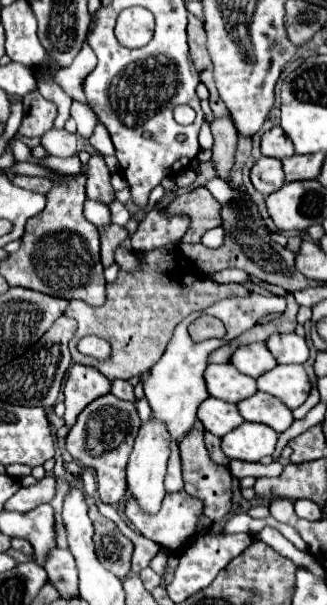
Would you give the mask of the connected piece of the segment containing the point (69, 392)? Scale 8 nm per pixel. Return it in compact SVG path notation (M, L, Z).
M72 365L70 371L68 371L68 379L66 379L66 383L64 383L64 403L66 403L64 419L66 419L66 427L70 429L70 427L76 423L76 417L82 413L82 409L84 409L90 401L94 401L94 399L110 393L110 387L112 387L112 381L106 379L106 377L104 377L102 373L98 373L96 369L84 367L84 365Z

